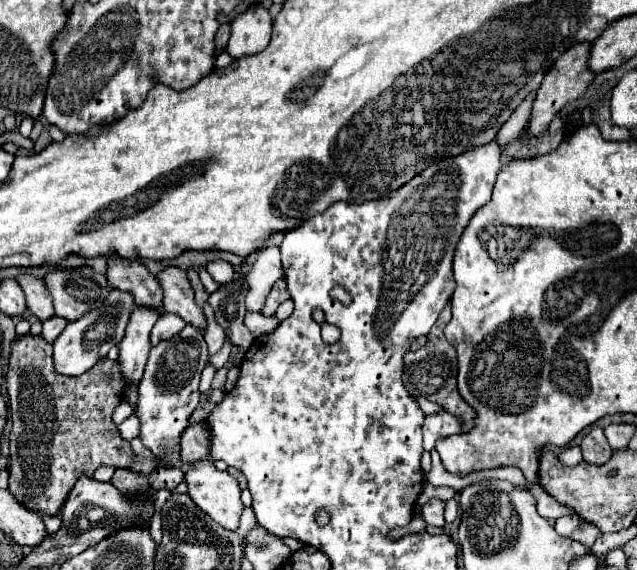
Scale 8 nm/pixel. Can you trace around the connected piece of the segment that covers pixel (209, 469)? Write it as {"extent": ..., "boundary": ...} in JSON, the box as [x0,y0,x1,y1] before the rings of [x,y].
{"extent":[184,460,244,530],"boundary":[[[198,460],[198,462],[192,462],[186,466],[184,482],[188,484],[188,494],[198,508],[202,508],[212,520],[220,522],[220,526],[236,530],[240,514],[244,510],[244,504],[240,500],[240,486],[238,486],[236,478],[232,478],[228,472],[216,470],[212,460]]]}

